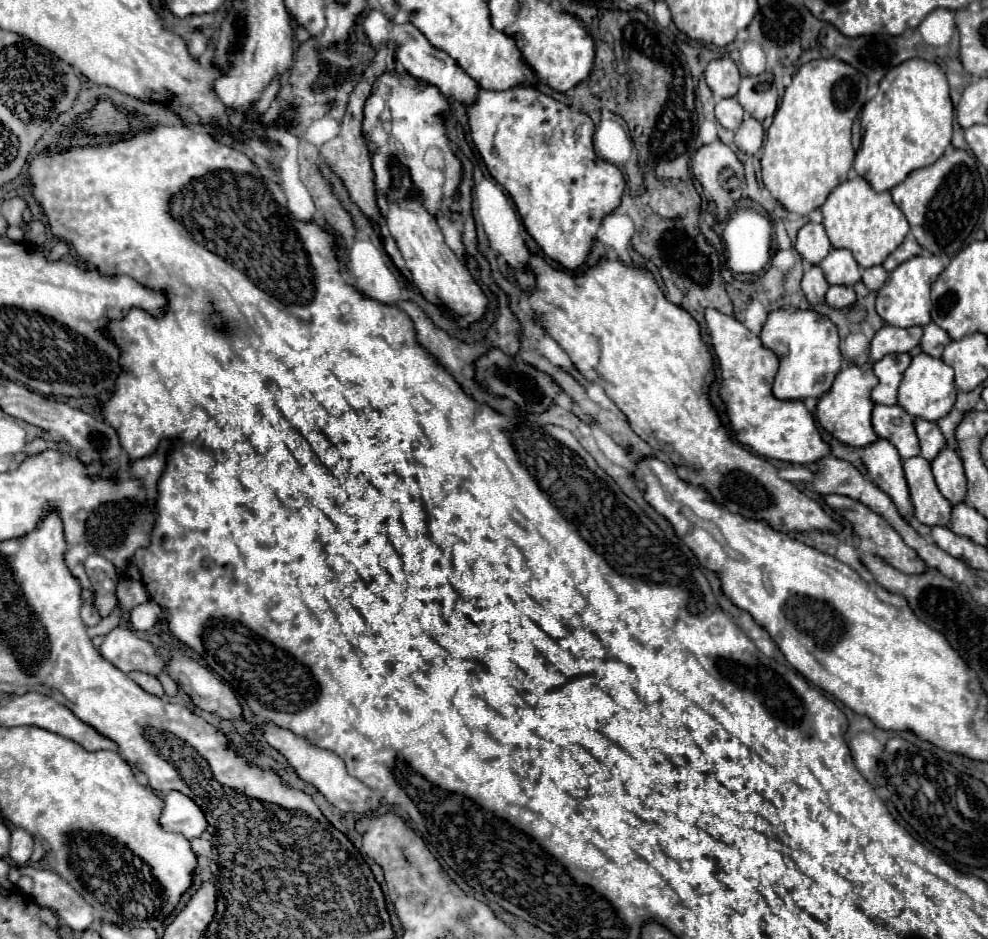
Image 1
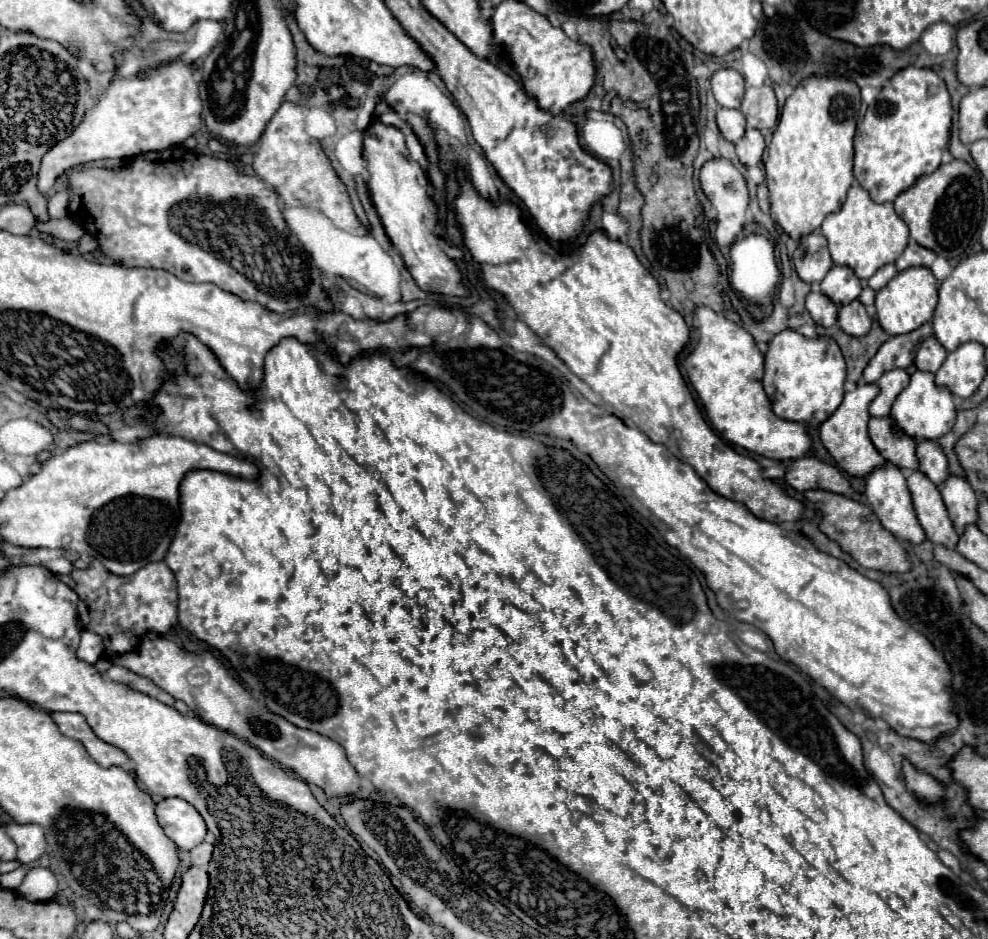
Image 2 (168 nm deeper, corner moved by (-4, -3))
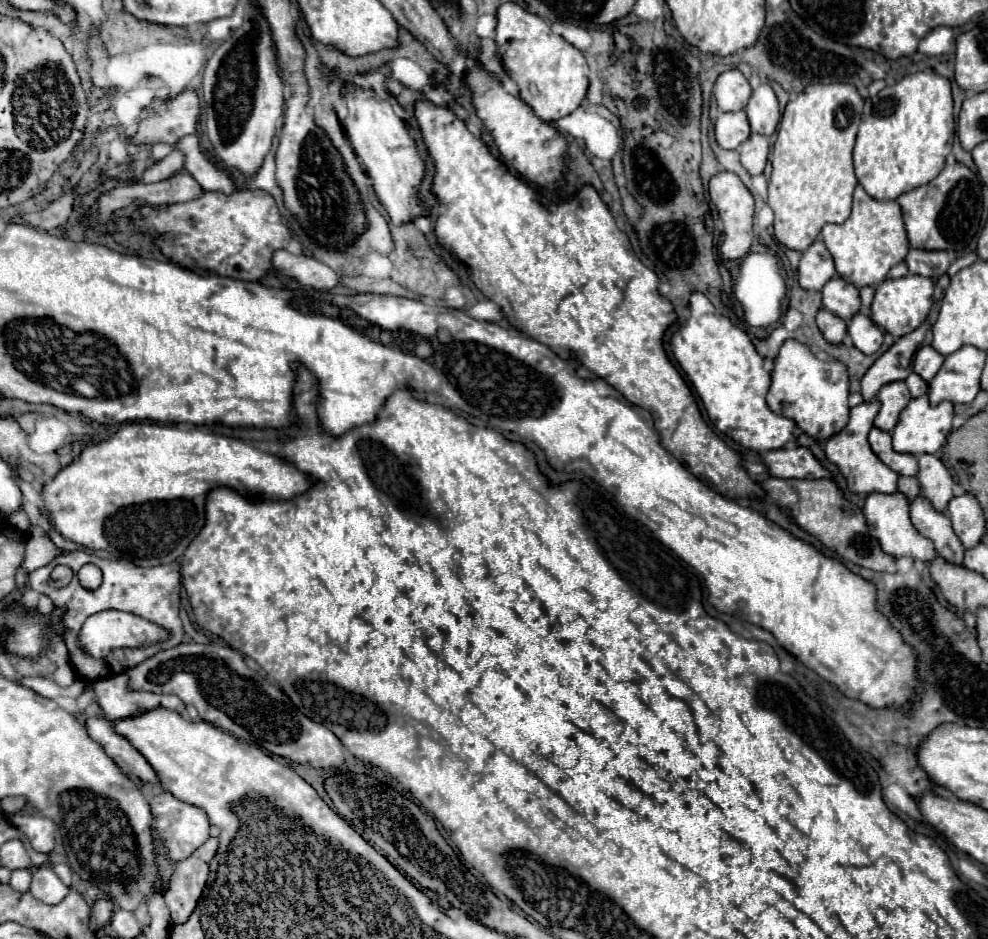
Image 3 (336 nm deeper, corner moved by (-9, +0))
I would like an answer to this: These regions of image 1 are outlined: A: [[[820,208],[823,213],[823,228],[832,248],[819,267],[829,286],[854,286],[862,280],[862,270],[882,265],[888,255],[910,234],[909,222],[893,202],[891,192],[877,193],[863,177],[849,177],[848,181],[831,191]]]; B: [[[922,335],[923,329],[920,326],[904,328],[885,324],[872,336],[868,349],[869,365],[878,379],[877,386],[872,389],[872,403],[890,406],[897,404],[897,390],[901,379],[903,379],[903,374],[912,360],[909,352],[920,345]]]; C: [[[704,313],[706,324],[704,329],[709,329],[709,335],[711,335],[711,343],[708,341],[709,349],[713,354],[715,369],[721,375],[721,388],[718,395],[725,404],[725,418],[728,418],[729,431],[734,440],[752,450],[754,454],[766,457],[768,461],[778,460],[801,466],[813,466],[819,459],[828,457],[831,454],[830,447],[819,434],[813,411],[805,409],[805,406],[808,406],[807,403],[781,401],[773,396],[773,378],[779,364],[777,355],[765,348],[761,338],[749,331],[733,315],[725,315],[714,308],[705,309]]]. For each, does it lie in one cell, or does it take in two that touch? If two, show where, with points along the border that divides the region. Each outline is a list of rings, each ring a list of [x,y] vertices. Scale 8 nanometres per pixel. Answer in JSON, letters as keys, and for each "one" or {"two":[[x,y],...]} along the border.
{"A":{"two":[[832,248],[846,248],[862,269]]},"B":{"two":[[908,354],[906,352],[887,354],[870,365]]},"C":"one"}

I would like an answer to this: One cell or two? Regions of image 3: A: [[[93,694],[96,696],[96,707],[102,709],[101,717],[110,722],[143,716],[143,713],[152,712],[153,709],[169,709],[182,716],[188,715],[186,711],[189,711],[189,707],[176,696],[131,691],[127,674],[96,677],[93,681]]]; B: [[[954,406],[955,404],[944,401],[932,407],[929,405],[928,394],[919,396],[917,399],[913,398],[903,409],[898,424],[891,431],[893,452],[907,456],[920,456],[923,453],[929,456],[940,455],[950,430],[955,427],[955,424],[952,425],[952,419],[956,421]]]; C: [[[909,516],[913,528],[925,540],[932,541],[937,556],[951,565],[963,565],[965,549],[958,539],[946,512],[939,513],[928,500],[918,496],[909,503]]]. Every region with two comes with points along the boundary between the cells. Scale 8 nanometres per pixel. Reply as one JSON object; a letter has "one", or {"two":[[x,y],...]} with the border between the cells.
{"A":"one","B":"one","C":"one"}

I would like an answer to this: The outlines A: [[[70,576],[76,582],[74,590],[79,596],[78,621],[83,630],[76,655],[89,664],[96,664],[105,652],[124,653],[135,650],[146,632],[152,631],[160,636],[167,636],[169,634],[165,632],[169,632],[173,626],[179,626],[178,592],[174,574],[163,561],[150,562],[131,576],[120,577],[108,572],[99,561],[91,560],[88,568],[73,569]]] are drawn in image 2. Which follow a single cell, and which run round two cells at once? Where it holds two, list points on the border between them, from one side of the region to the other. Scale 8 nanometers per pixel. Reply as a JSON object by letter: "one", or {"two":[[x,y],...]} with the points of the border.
{"A":{"two":[[83,630],[91,629],[98,633],[102,637],[105,651]]}}

